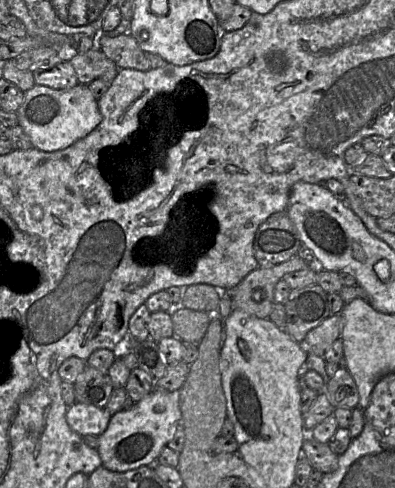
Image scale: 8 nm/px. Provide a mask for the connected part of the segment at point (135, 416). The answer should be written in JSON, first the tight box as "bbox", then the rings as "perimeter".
{"bbox":[97,389,180,472],"perimeter":[[[155,389],[139,402],[135,402],[129,410],[113,414],[106,430],[98,436],[97,451],[102,467],[115,472],[126,472],[153,465],[161,450],[173,438],[180,420],[179,390]]]}

